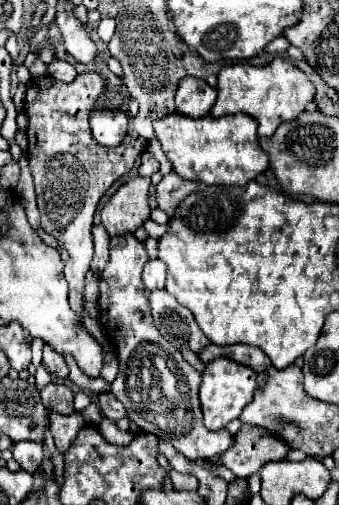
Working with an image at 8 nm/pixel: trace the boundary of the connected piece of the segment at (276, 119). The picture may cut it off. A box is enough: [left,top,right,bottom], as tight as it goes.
[211,57,315,137]

